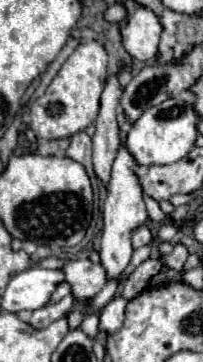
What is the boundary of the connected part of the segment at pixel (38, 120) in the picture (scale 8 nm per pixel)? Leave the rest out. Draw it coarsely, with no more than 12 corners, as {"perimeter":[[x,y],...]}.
{"perimeter":[[82,42],[30,104],[36,138],[94,124],[108,54]]}

